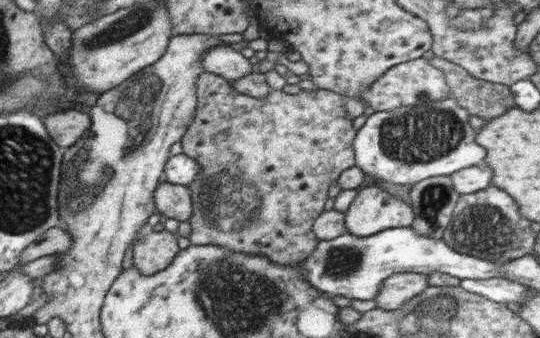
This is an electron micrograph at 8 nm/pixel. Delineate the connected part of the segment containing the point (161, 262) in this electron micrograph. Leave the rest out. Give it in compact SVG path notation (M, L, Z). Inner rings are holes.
M153 231L139 238L132 249L133 265L144 276L166 269L178 257L178 245L169 231Z

